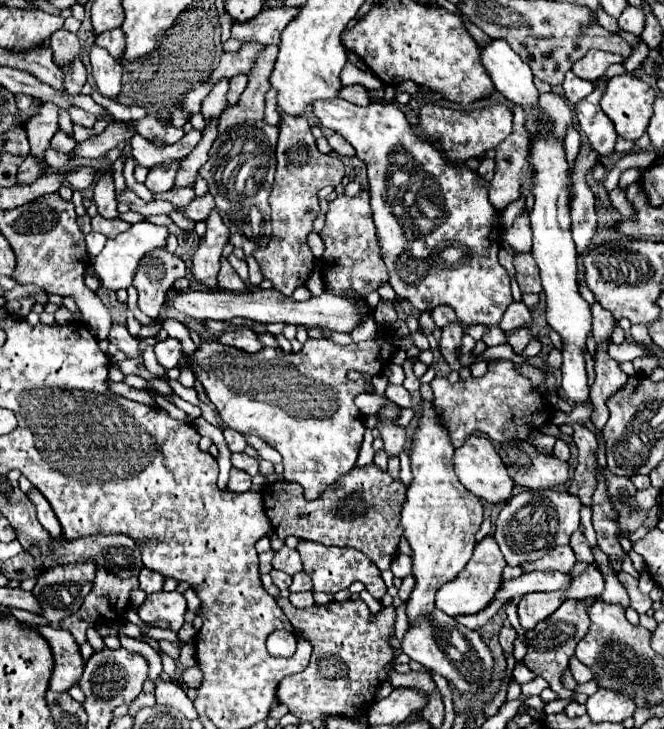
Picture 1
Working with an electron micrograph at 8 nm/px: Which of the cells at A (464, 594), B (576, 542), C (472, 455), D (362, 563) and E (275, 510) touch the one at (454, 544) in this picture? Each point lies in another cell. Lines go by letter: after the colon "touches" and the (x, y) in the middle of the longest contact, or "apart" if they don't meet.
A: touches (455, 577)
B: apart
C: touches (461, 482)
D: apart
E: touches (401, 511)

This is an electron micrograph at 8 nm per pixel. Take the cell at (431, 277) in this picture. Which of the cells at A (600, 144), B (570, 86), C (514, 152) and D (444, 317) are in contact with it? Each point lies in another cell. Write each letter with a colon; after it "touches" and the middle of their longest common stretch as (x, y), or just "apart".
A: apart
B: apart
C: touches (489, 199)
D: touches (451, 308)

